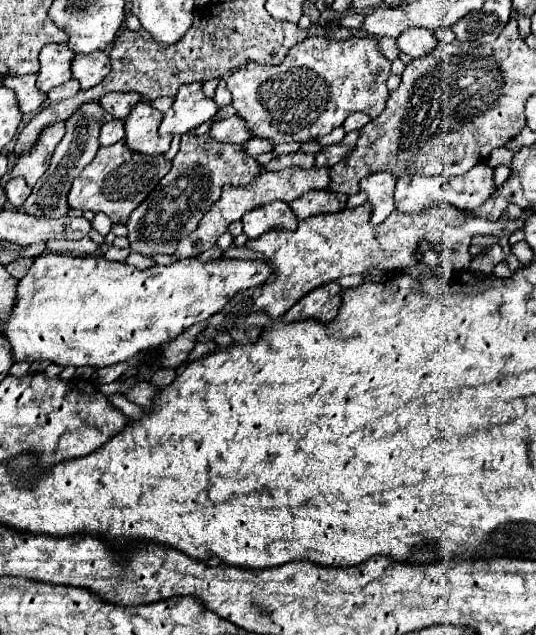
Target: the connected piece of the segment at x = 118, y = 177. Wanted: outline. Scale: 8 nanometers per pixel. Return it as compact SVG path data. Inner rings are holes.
M124 140L112 146L100 146L96 158L76 176L68 194L68 204L82 212L104 212L114 224L126 224L130 212L148 196L148 192L152 192L160 178L168 174L168 168L170 162L166 162L164 156L142 156L130 152Z

